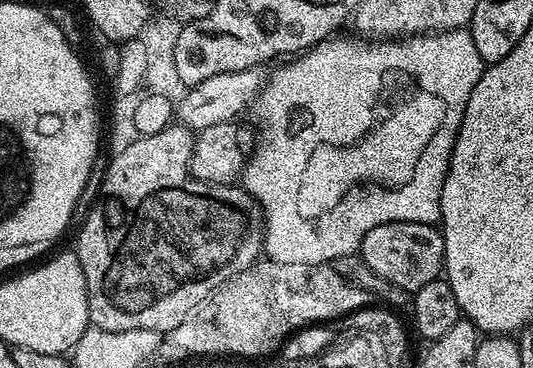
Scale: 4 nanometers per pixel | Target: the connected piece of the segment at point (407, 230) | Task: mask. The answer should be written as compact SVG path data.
M411 221L380 223L364 235L360 250L361 264L368 266L380 279L388 279L403 294L413 295L424 283L432 283L443 276L444 239L441 228Z

